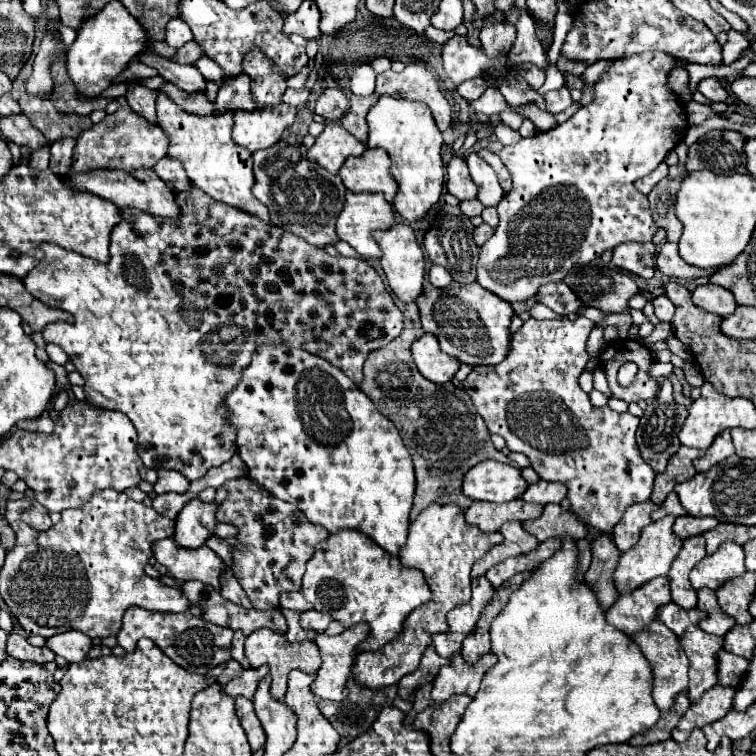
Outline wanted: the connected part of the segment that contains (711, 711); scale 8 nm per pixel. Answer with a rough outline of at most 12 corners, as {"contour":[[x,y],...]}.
{"contour":[[716,684],[690,704],[676,728],[694,728],[724,718],[736,688]]}

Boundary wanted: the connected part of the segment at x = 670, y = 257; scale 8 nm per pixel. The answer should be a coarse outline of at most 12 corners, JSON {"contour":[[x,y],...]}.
{"contour":[[662,244],[656,264],[670,278],[694,280],[716,270],[686,264],[678,244]]}

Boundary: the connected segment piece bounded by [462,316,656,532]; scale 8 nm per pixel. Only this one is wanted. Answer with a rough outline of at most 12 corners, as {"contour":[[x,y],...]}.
{"contour":[[530,318],[462,388],[612,532],[650,498],[640,418],[578,386],[594,322]]}

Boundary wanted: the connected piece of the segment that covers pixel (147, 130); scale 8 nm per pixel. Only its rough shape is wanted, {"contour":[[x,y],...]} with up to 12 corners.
{"contour":[[120,108],[84,130],[72,172],[154,168],[160,126]]}

